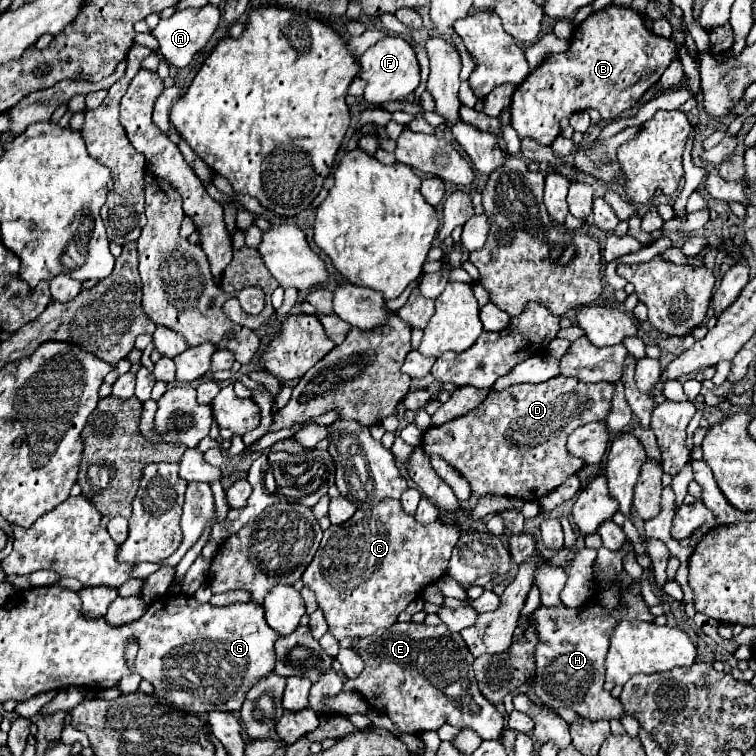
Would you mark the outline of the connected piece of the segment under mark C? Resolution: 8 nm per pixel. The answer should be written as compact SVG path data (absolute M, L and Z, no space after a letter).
M380 501L368 511L358 509L346 523L330 525L324 531L318 553L302 575L304 587L308 587L324 611L330 633L334 637L364 637L376 629L390 627L396 623L400 611L404 611L426 585L438 581L446 575L452 549L460 537L458 527L434 521L430 525L420 525L412 515L406 515L400 501Z

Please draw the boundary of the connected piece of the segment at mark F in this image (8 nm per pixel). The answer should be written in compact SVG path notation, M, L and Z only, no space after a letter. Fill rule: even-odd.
M388 35L380 39L374 47L370 47L360 57L360 67L362 67L360 77L368 83L364 89L364 99L372 105L380 105L384 101L402 101L420 83L420 65L418 65L414 47L398 35Z

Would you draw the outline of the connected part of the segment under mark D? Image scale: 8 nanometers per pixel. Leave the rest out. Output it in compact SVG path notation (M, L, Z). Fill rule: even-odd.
M562 375L538 385L512 385L502 391L490 391L478 409L444 425L432 427L432 431L424 431L420 447L426 455L436 453L454 469L458 469L468 479L474 497L498 493L524 501L540 501L540 497L562 485L584 465L566 453L566 439L576 427L582 427L590 421L606 421L612 409L614 391L616 383L582 383L574 377Z

